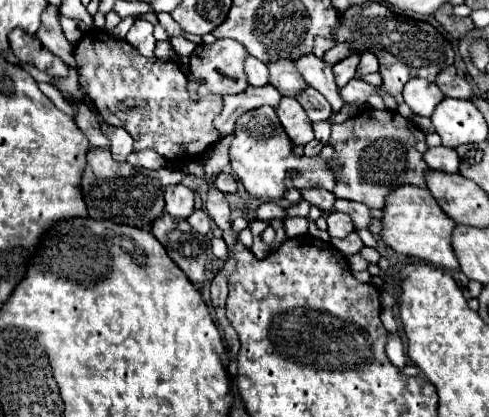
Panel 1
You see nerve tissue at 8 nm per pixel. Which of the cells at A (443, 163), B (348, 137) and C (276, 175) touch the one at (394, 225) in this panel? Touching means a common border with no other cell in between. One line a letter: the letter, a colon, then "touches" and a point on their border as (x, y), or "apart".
A: apart
B: touches (398, 186)
C: apart

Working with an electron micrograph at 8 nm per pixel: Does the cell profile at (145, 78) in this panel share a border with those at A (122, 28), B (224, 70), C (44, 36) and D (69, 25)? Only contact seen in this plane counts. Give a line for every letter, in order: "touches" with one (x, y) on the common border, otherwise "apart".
A: touches (115, 37)
B: touches (201, 98)
C: touches (74, 56)
D: touches (80, 39)

